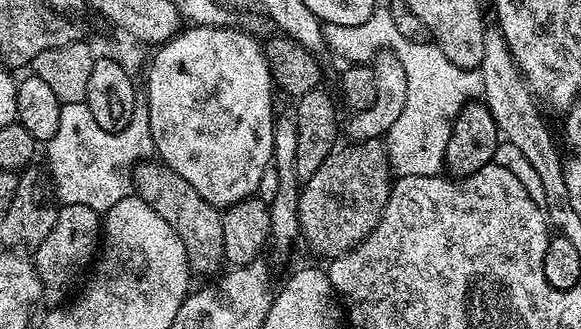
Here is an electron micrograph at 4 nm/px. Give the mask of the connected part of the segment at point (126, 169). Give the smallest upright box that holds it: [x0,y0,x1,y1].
[46,102,155,213]

